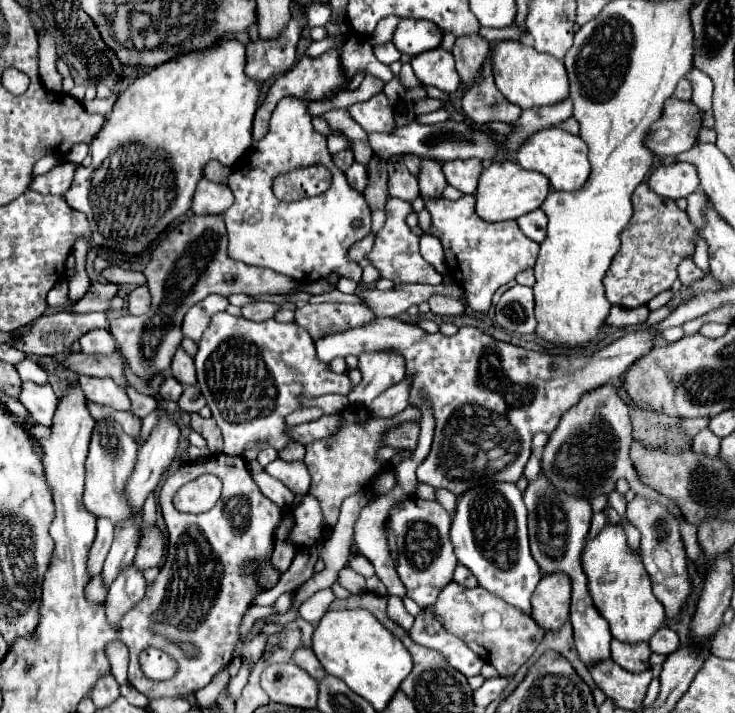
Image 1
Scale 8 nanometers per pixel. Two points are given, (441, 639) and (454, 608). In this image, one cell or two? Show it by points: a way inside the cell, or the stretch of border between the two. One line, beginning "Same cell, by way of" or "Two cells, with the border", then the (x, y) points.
Two cells, with the border (433, 606), (437, 618), (444, 622), (444, 627), (450, 633), (457, 635), (485, 662)

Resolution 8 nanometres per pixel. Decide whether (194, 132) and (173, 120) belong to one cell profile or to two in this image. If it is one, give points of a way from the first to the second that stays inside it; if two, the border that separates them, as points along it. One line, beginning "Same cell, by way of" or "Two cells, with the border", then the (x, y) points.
Same cell, by way of (194, 121)

